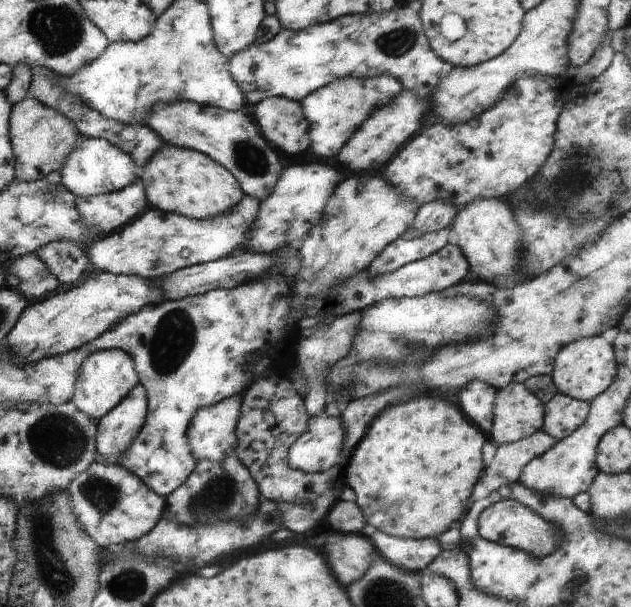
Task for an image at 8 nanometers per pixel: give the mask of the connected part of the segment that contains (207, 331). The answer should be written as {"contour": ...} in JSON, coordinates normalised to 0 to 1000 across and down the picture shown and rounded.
{"contour":[[[423,450],[365,476],[345,474],[320,486],[300,486],[282,496],[258,493],[246,502],[233,502],[136,565],[144,580],[163,575],[197,577],[212,593],[220,631],[231,643],[231,697],[206,736],[187,755],[187,764],[219,784],[252,817],[266,819],[284,804],[309,774],[312,763],[296,718],[307,680],[388,646],[398,633],[399,593],[410,585],[417,586],[417,580],[426,577],[434,562],[447,560],[458,547],[468,547],[469,529],[460,517],[461,509],[463,488],[453,458],[445,450]]]}

